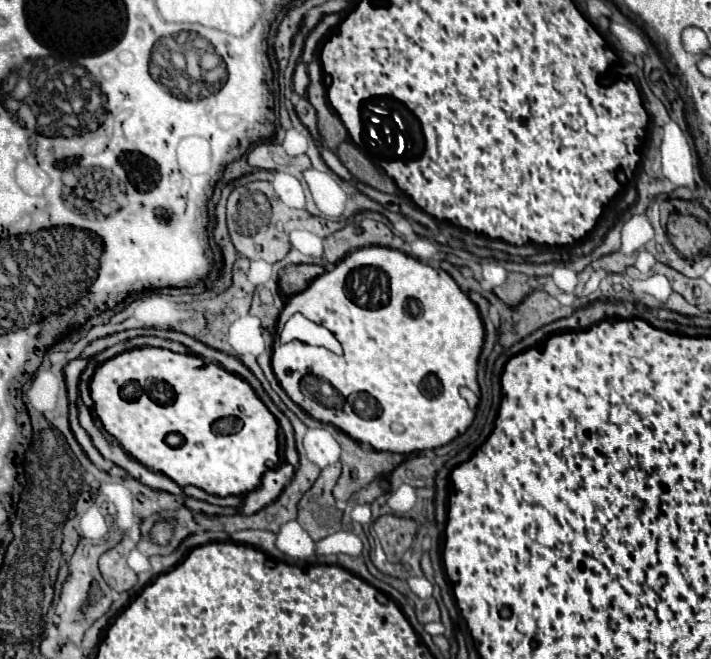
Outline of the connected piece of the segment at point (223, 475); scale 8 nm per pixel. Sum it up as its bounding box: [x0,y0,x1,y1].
[90,347,278,497]

